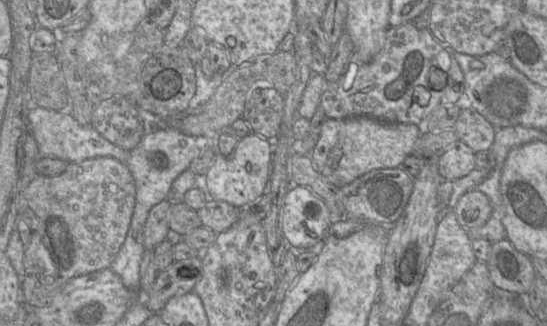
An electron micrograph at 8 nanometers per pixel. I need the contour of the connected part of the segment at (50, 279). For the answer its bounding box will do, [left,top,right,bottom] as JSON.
[16,132,136,309]

